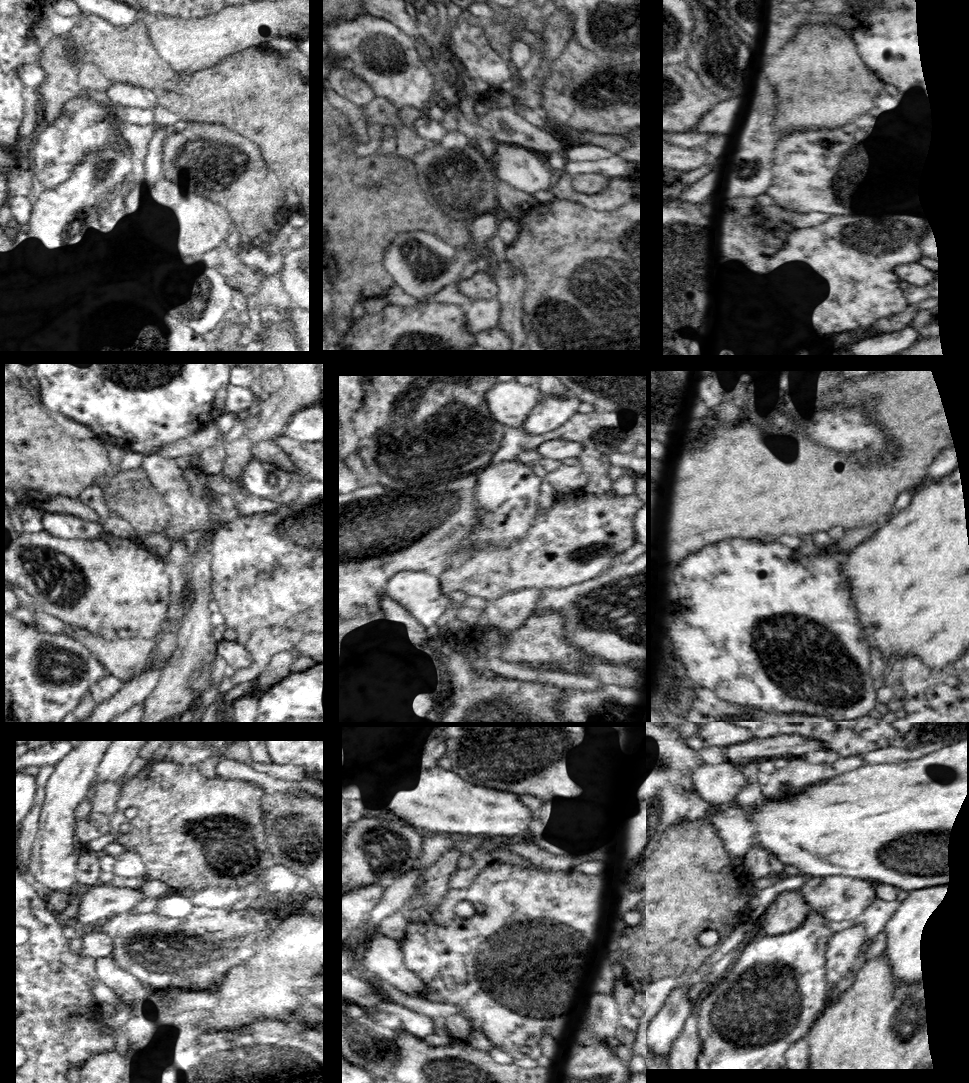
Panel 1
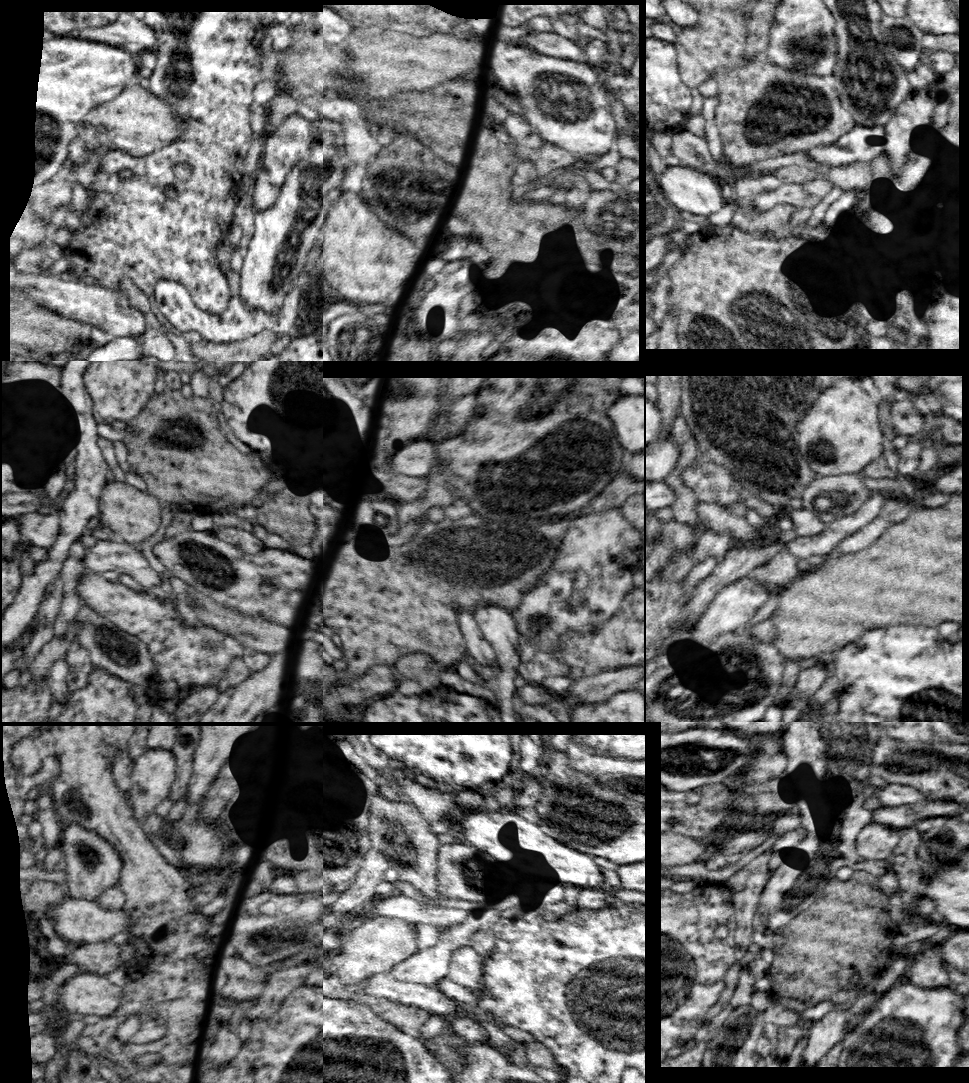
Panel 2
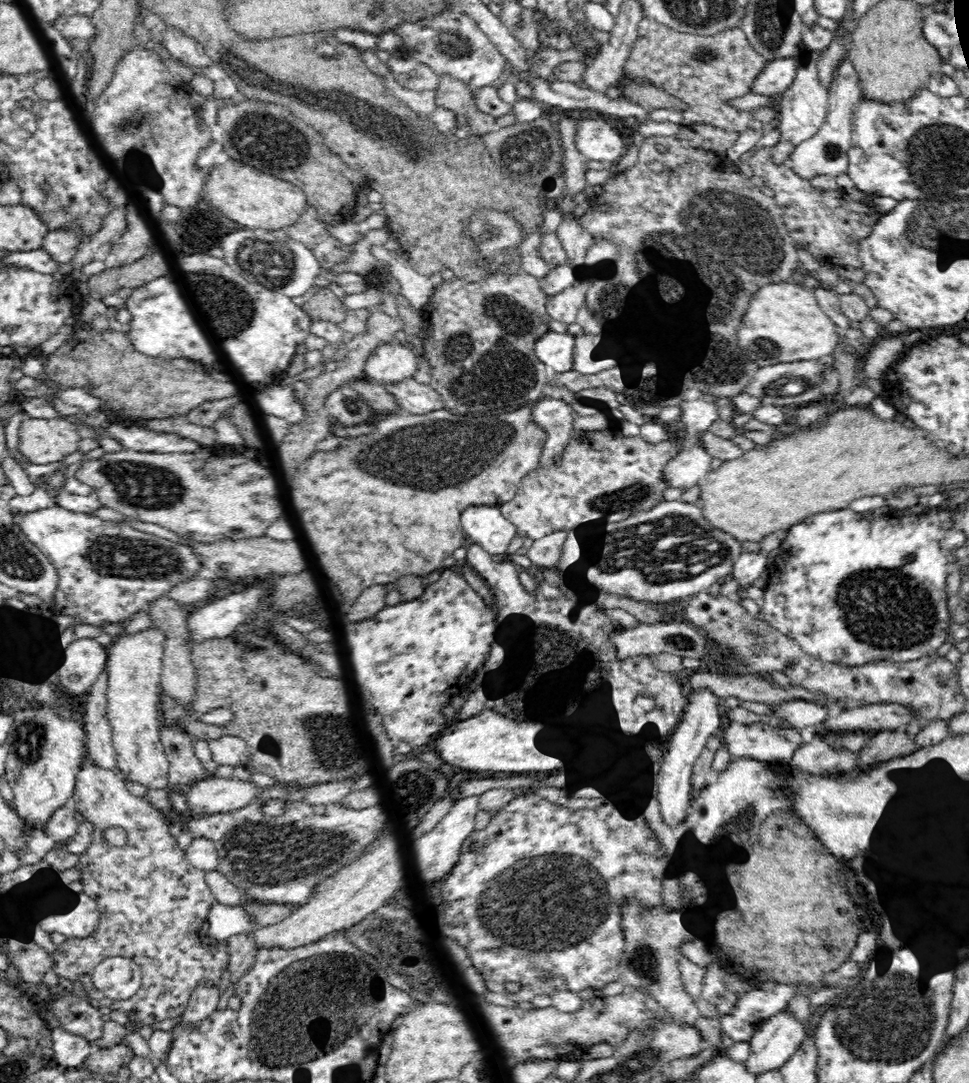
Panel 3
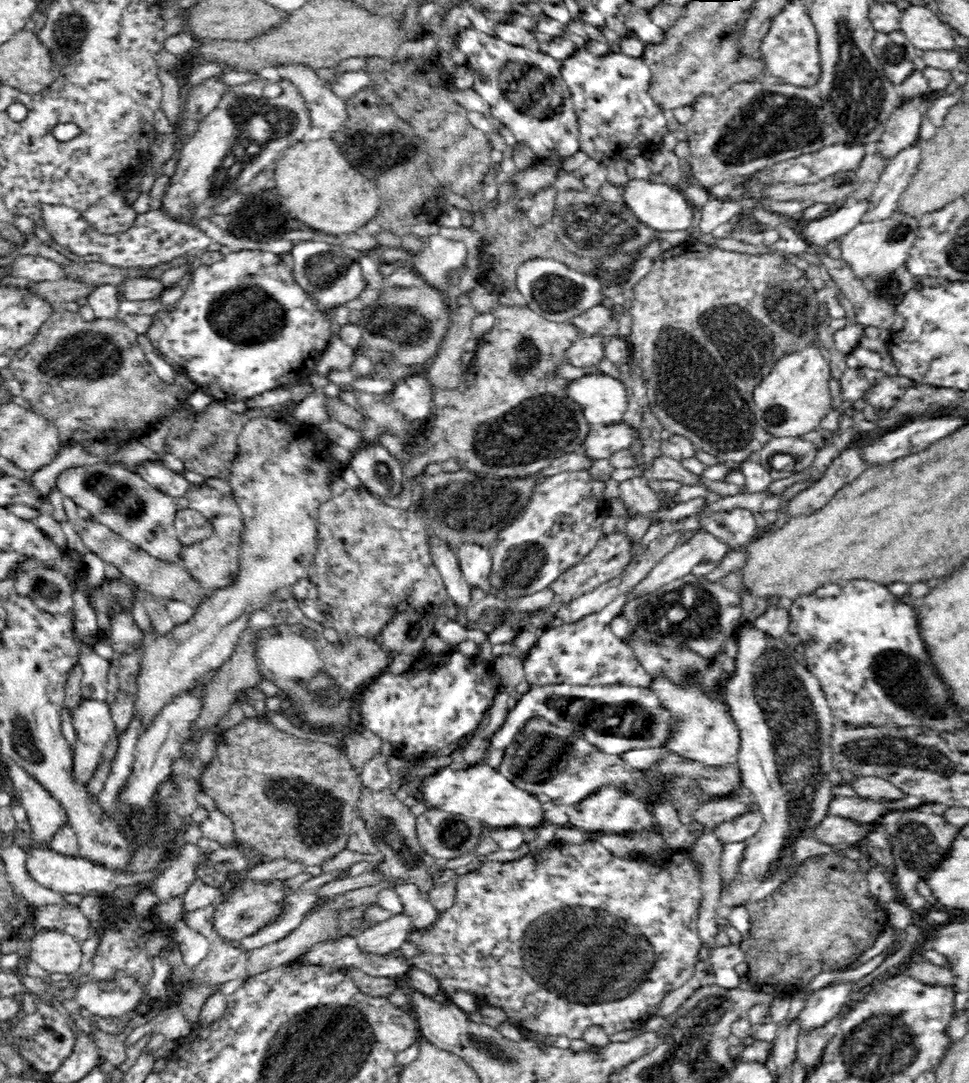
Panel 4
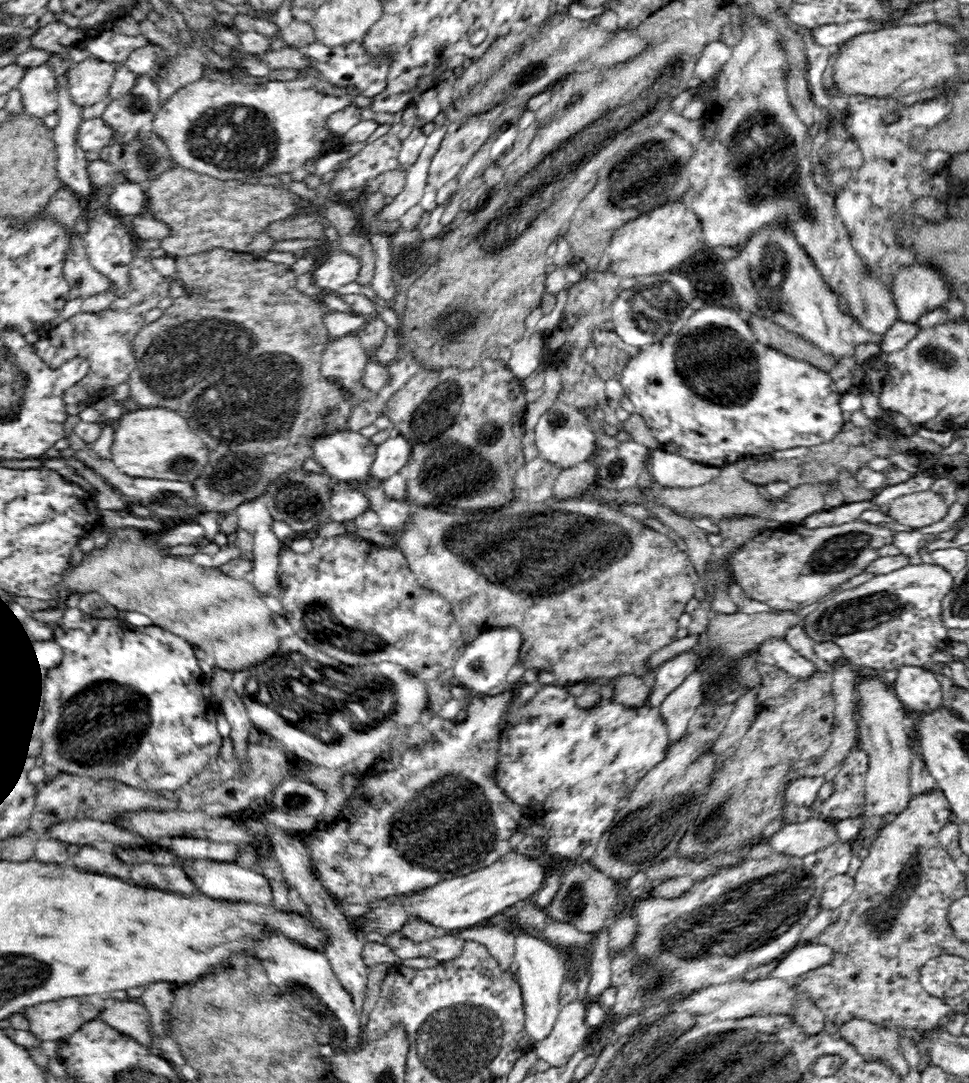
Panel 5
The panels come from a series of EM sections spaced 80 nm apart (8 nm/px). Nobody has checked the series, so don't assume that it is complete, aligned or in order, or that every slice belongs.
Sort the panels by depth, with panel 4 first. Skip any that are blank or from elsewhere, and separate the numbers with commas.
4, 2, 1, 3, 5

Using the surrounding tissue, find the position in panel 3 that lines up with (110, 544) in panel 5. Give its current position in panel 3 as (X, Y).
(874, 427)

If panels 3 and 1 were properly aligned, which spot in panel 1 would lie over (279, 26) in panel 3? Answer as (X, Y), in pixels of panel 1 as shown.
(216, 45)

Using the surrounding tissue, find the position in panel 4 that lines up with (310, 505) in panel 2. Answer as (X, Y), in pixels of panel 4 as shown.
(241, 436)

